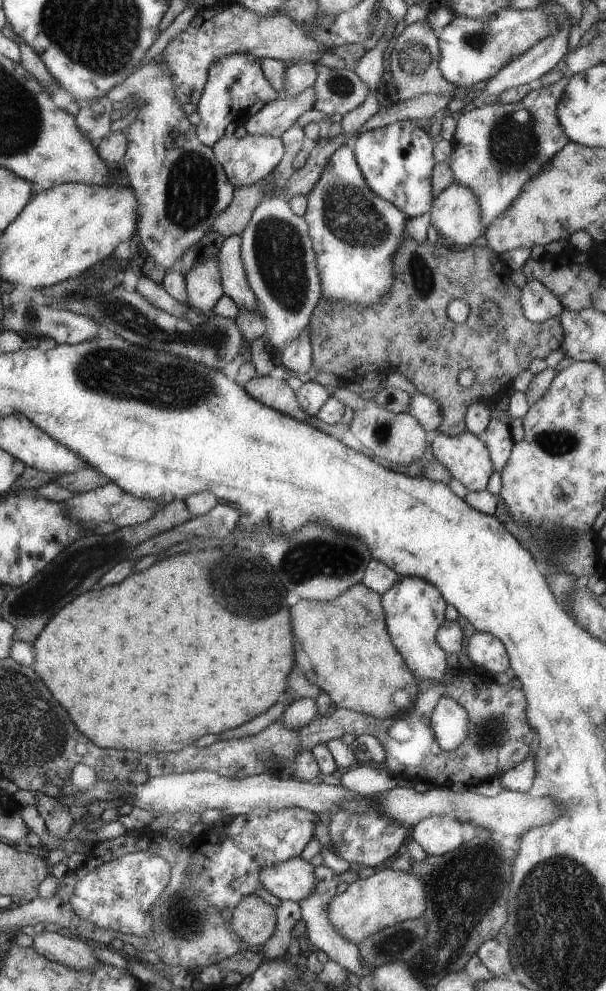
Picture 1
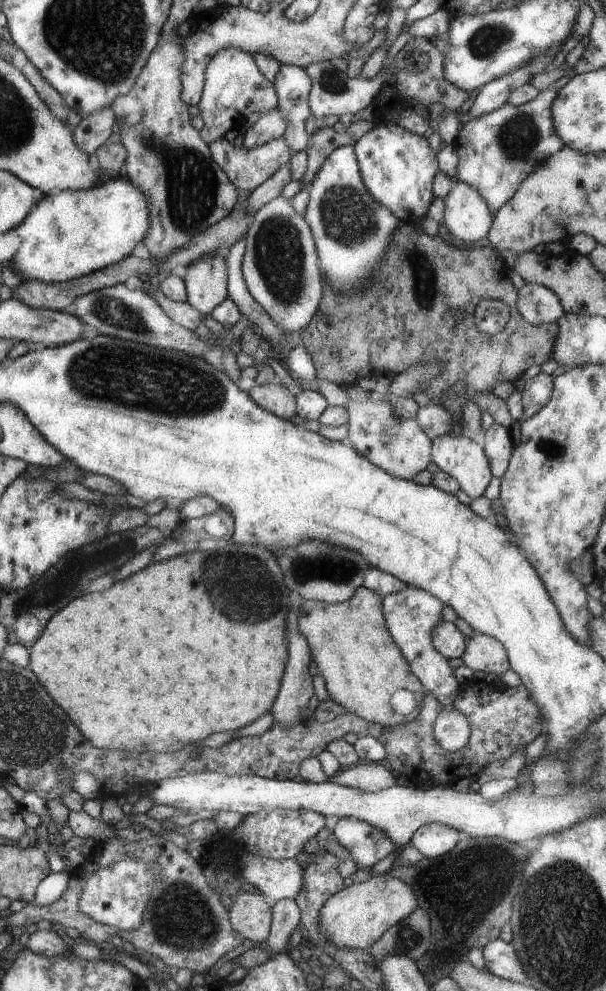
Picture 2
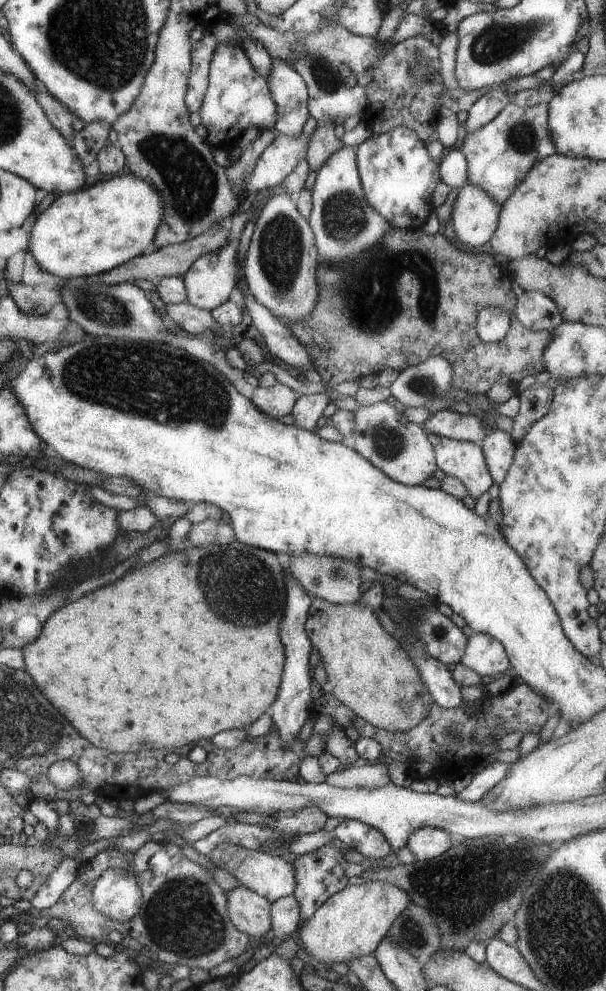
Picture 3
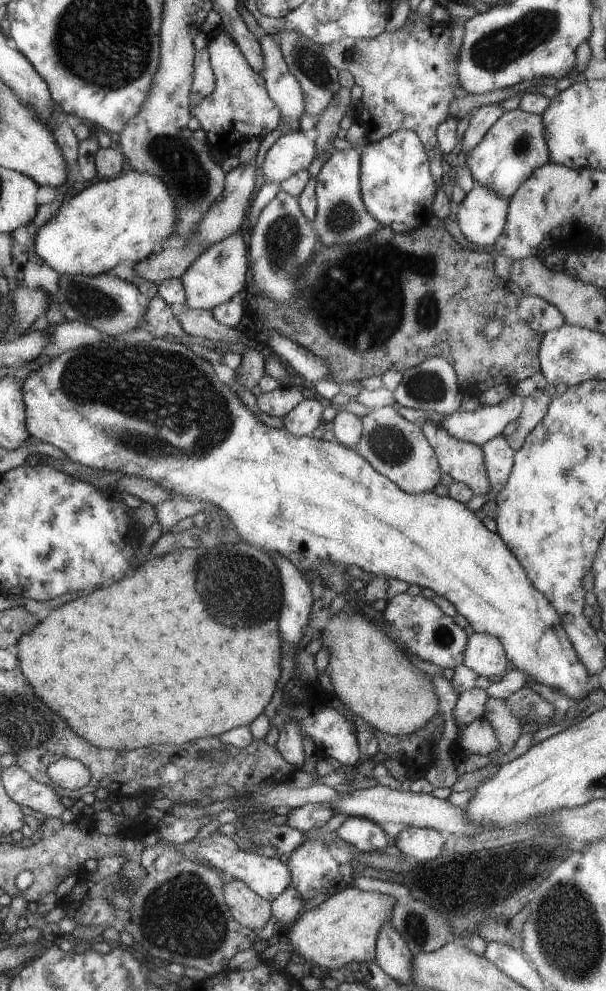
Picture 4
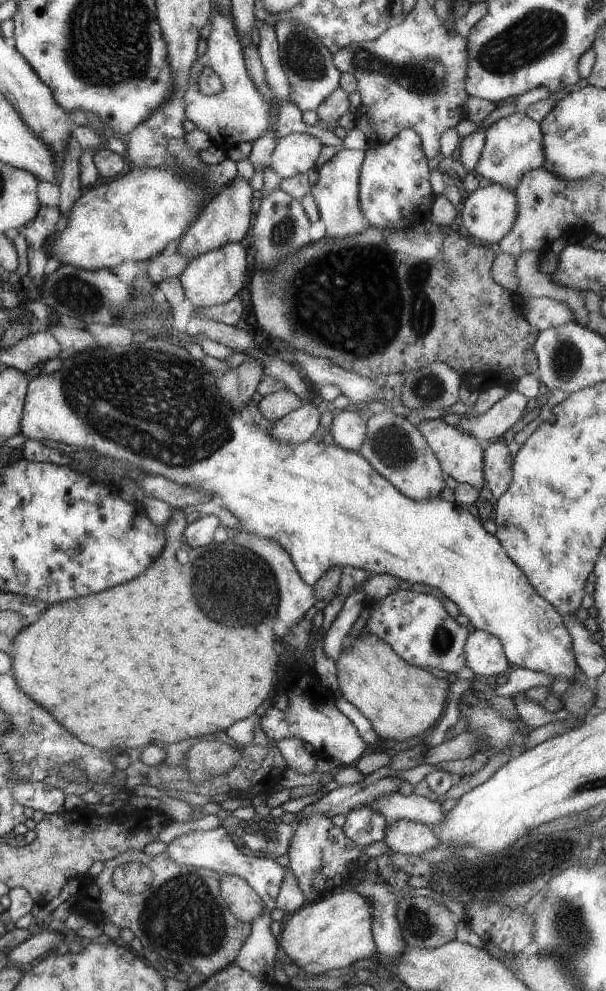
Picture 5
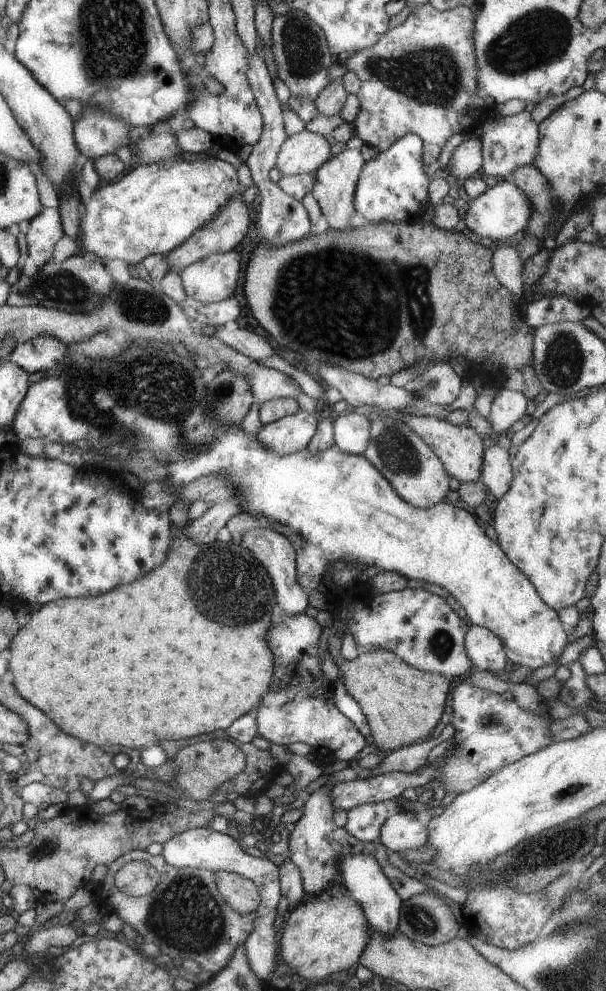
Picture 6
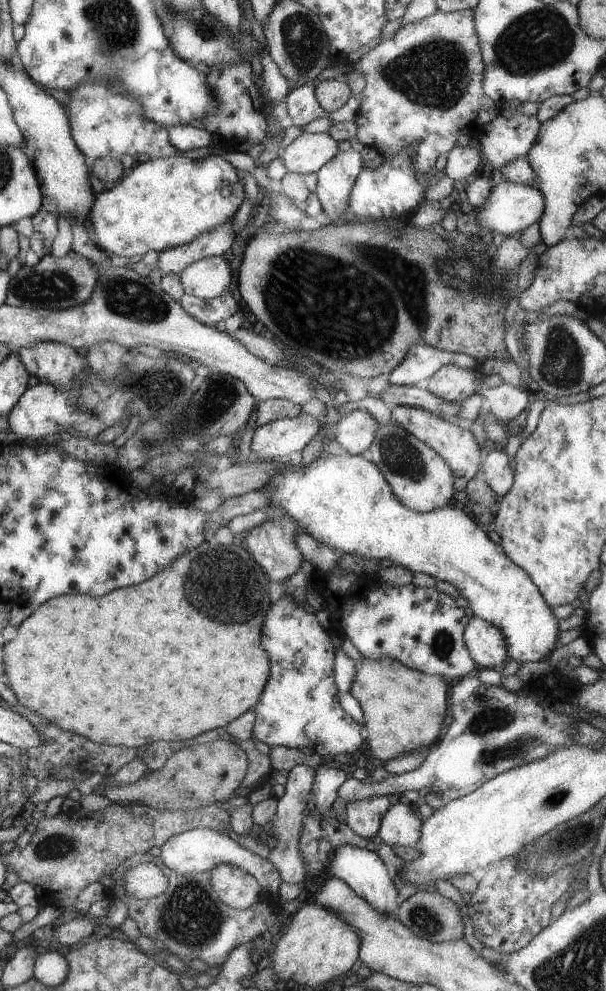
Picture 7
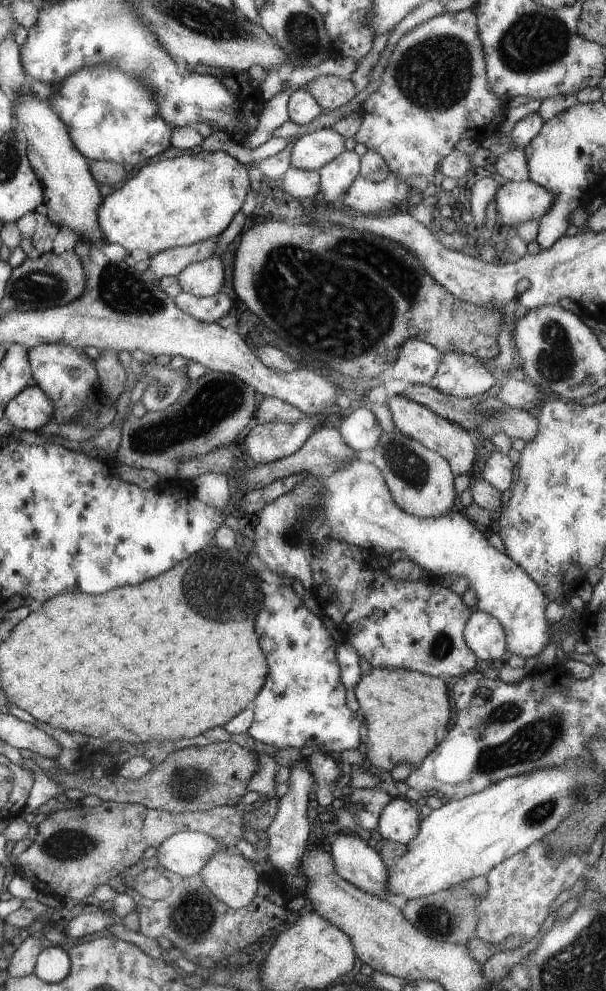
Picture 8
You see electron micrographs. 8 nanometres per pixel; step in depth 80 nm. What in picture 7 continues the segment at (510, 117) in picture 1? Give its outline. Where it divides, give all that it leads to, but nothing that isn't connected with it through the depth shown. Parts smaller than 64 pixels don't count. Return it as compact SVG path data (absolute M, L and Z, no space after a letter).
M499 114L489 122L482 136L477 138L476 141L479 142L479 150L487 159L487 163L492 167L492 170L498 169L504 164L511 162L514 158L526 156L527 151L531 148L533 142L535 142L539 127L540 122L535 115L521 115L507 120Z

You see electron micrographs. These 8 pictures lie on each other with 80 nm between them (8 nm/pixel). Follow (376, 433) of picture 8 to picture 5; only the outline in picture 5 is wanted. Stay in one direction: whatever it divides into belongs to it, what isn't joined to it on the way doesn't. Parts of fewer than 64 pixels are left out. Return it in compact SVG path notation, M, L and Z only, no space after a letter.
M335 410L330 424L333 444L348 451L358 451L365 440L366 422L361 418L359 410Z

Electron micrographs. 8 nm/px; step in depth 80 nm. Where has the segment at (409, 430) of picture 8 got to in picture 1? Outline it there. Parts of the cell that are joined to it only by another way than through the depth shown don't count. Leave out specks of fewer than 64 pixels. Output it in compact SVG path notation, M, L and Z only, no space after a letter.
M465 430L448 437L441 433L430 436L434 459L459 480L467 492L483 491L493 471L485 443Z

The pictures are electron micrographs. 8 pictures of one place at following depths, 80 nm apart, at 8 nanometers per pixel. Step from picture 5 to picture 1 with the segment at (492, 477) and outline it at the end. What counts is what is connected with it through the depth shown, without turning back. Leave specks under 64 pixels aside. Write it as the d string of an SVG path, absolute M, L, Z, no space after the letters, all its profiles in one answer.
M489 419L484 430L485 446L492 462L493 471L500 471L509 458L513 441L509 434L509 426L499 419Z

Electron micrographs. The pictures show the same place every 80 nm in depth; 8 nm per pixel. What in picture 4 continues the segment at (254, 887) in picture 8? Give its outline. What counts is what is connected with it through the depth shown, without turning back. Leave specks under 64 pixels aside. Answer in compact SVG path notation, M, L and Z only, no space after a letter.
M239 879L223 884L222 891L228 911L238 925L258 932L272 915L270 902L259 897Z

